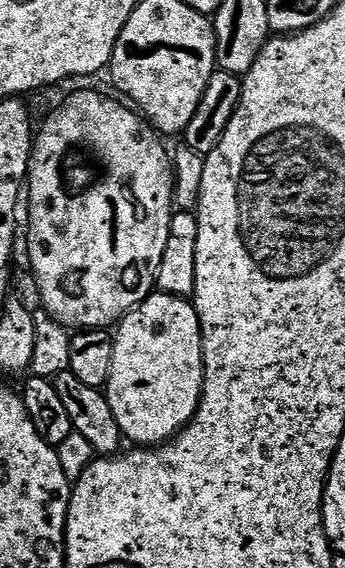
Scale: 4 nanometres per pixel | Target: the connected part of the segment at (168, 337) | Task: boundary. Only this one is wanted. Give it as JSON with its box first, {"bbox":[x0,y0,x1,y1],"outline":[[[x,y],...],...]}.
{"bbox":[105,291,203,446],"outline":[[[152,291],[119,321],[113,339],[113,366],[105,385],[105,395],[120,432],[135,446],[167,443],[193,419],[203,397],[203,335],[194,303],[181,296]]]}

